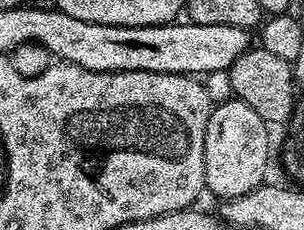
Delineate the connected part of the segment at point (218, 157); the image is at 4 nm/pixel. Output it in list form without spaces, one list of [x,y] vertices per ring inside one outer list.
[[[221,101],[206,123],[204,140],[204,183],[207,192],[219,199],[241,197],[265,184],[268,173],[268,132],[270,126],[246,103]]]

